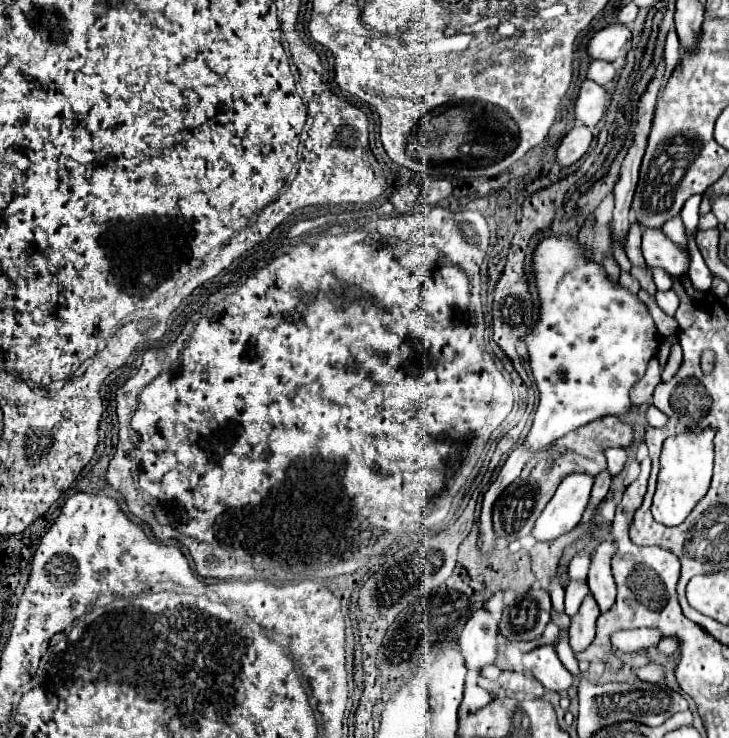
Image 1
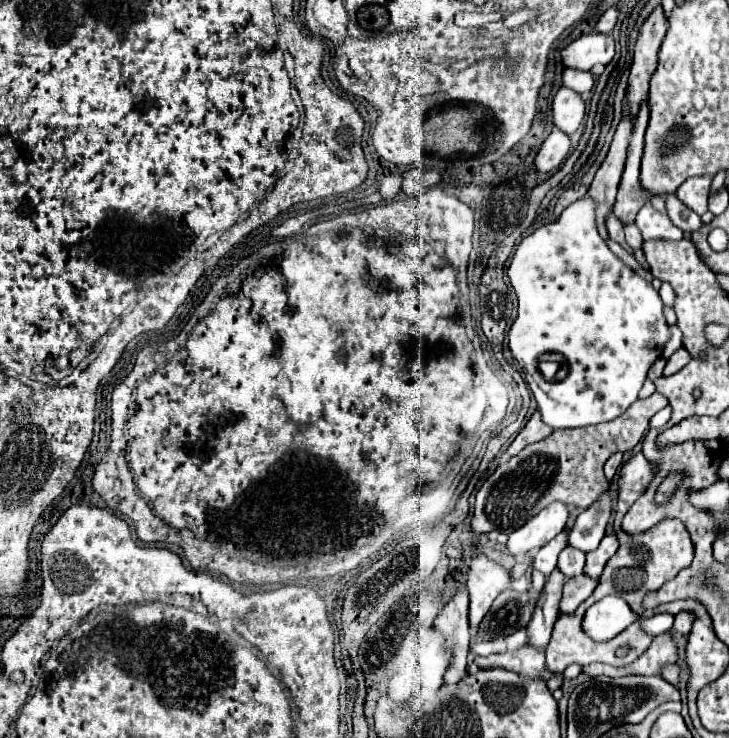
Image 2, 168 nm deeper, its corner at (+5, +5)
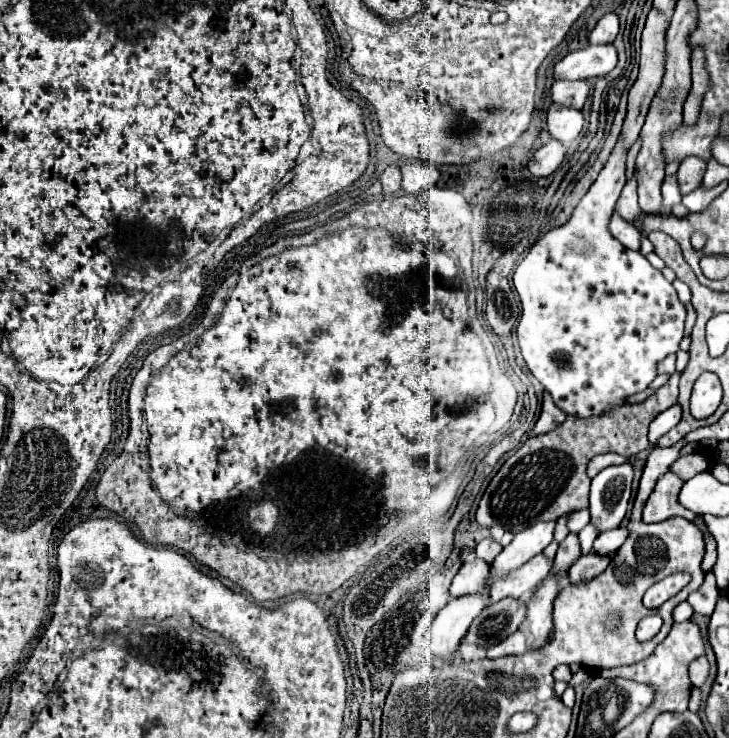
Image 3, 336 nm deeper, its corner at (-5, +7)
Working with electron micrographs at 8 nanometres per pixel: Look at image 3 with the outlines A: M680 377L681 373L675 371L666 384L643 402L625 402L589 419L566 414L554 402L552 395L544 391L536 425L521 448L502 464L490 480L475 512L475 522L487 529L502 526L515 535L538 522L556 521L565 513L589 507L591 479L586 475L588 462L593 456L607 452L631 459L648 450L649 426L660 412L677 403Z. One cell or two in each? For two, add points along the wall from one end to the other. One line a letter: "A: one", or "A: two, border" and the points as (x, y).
A: two, border (567, 414), (556, 427), (530, 436)

